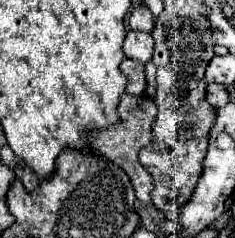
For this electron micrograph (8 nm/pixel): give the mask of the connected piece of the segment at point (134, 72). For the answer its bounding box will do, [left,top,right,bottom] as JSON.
[120,59,146,95]

